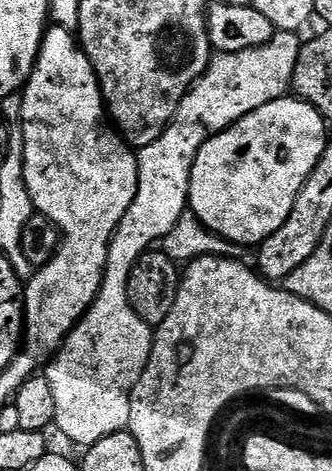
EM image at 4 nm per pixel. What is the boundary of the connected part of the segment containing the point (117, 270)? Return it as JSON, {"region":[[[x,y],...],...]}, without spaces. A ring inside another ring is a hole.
{"region":[[[277,32],[270,42],[257,48],[247,48],[241,52],[222,52],[213,55],[208,62],[208,69],[184,94],[184,101],[176,111],[171,124],[164,129],[158,139],[137,153],[139,162],[139,186],[135,200],[128,207],[122,222],[112,235],[108,247],[108,257],[104,266],[104,277],[88,312],[72,328],[58,351],[51,357],[46,375],[50,390],[54,390],[54,410],[56,411],[55,431],[60,431],[72,444],[91,446],[102,442],[110,434],[125,431],[130,422],[130,394],[146,370],[150,358],[153,325],[142,322],[128,301],[128,282],[130,270],[142,253],[151,249],[168,235],[188,208],[189,180],[192,177],[193,162],[198,150],[211,136],[224,132],[230,125],[236,124],[246,114],[258,110],[275,100],[283,100],[289,95],[294,76],[294,66],[302,47],[301,37],[294,32]]]}

